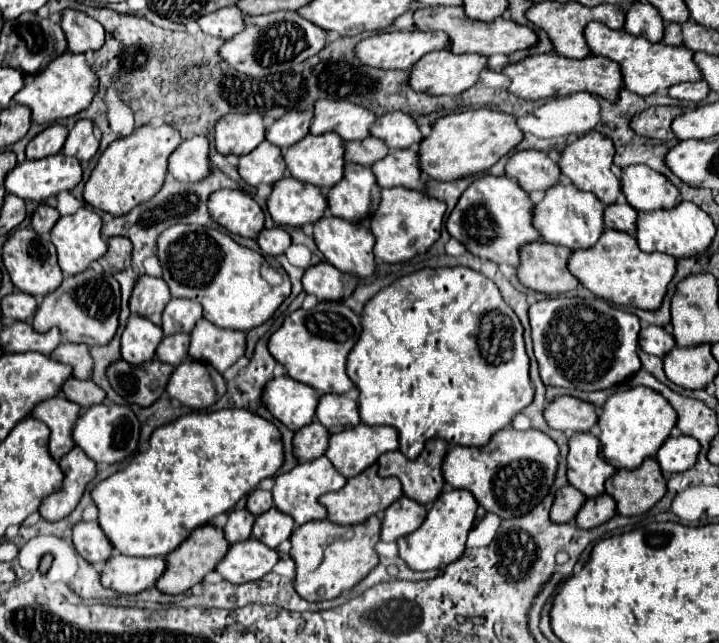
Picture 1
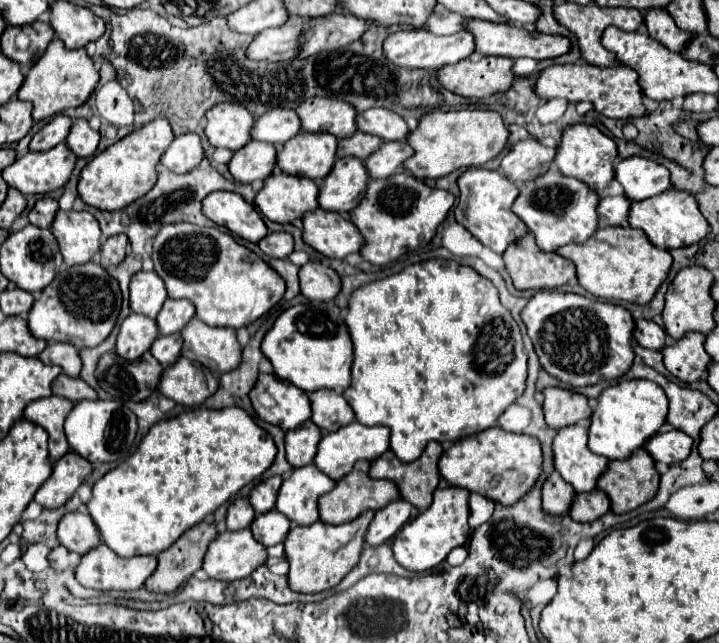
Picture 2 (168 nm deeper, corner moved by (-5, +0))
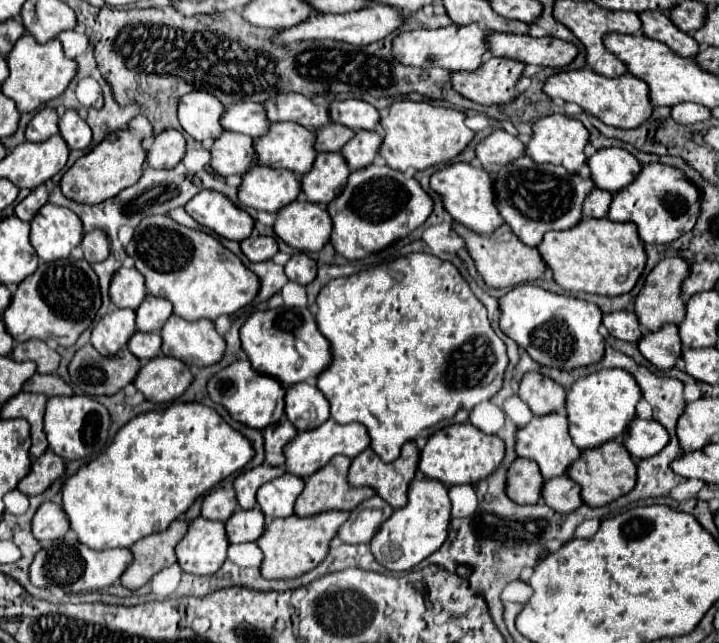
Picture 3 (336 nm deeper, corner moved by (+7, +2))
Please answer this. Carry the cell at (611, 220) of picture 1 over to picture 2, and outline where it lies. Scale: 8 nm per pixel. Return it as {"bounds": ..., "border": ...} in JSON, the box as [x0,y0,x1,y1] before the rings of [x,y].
{"bounds":[598,196,630,226],"border":[[[606,196],[600,198],[598,216],[600,226],[624,226],[630,212],[630,200],[626,196]]]}

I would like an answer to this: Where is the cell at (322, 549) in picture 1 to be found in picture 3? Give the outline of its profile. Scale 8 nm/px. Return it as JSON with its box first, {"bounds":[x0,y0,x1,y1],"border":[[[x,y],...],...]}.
{"bounds":[258,512,348,578],"border":[[[324,512],[316,516],[288,516],[282,520],[270,520],[264,528],[262,538],[258,538],[258,546],[264,554],[264,560],[260,564],[260,572],[264,578],[296,578],[304,572],[312,570],[326,558],[328,542],[336,536],[338,528],[348,520],[348,512]]]}

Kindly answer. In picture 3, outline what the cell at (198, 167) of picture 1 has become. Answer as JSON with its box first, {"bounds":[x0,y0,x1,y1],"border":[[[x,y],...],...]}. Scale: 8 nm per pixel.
{"bounds":[146,130,186,168],"border":[[[164,130],[154,136],[148,152],[146,162],[152,168],[174,168],[184,158],[186,140],[178,130]]]}

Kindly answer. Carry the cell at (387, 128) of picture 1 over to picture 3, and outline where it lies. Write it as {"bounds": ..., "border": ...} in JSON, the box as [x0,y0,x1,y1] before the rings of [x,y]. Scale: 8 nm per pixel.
{"bounds":[328,100,380,130],"border":[[[334,100],[328,106],[332,122],[352,130],[376,130],[380,124],[378,110],[364,100]]]}

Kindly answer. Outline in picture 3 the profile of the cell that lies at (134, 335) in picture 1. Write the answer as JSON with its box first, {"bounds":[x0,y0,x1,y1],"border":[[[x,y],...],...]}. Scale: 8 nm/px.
{"bounds":[90,308,136,356],"border":[[[112,308],[92,328],[92,336],[90,336],[92,346],[104,356],[116,354],[120,348],[124,348],[128,344],[130,336],[134,334],[134,330],[136,330],[134,318],[136,318],[136,314],[128,308],[124,308],[124,310]]]}

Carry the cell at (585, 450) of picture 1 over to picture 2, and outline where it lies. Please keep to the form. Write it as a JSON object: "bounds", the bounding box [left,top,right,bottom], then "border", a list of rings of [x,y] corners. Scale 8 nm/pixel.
{"bounds":[554,422,608,492],"border":[[[584,422],[558,430],[554,458],[556,470],[576,492],[596,490],[596,480],[608,468],[608,460],[588,448],[588,424]]]}

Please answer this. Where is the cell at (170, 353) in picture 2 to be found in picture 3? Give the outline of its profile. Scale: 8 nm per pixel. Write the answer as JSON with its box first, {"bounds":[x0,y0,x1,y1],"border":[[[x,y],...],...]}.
{"bounds":[128,332,162,360],"border":[[[136,332],[128,340],[128,350],[140,360],[150,360],[160,354],[160,344],[162,338],[158,332]]]}

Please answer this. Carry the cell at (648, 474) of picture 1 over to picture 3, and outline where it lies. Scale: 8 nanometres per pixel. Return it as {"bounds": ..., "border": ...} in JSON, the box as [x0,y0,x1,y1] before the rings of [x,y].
{"bounds":[568,438,636,506],"border":[[[614,438],[612,442],[604,442],[604,446],[598,446],[596,450],[584,450],[580,460],[572,462],[568,466],[568,476],[580,484],[580,496],[582,502],[588,506],[604,506],[624,494],[628,494],[636,484],[636,464],[630,460],[628,450],[620,442],[620,438]]]}

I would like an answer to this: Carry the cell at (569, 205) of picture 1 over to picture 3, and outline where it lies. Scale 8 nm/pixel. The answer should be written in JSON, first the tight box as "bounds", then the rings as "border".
{"bounds":[494,156,594,246],"border":[[[528,156],[508,162],[508,166],[494,176],[496,208],[526,246],[536,246],[550,230],[568,230],[576,226],[582,218],[582,202],[592,188],[594,182],[588,176],[572,174],[562,166],[536,164]]]}

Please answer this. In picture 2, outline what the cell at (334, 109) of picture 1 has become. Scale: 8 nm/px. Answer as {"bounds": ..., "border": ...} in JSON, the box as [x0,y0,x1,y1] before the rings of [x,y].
{"bounds":[296,98,358,140],"border":[[[308,98],[296,108],[302,130],[306,132],[328,132],[338,140],[358,132],[356,128],[356,110],[348,102],[332,98]]]}

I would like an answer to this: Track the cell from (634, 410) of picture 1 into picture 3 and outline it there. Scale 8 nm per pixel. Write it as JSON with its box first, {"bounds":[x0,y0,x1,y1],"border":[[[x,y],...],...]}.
{"bounds":[566,368,642,450],"border":[[[622,368],[598,370],[588,376],[578,378],[566,392],[566,412],[568,412],[568,432],[580,450],[602,446],[604,442],[618,438],[630,420],[636,416],[636,404],[642,398],[640,386]]]}

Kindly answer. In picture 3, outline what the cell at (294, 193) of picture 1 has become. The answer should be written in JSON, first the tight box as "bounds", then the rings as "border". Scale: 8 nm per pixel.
{"bounds":[238,166,300,212],"border":[[[252,166],[242,176],[238,200],[244,208],[278,212],[282,206],[296,200],[300,182],[290,170],[276,170],[266,166]]]}

